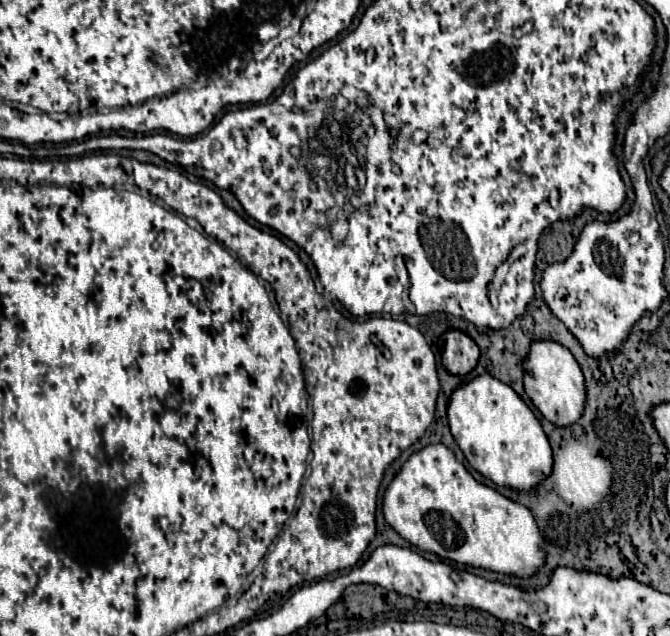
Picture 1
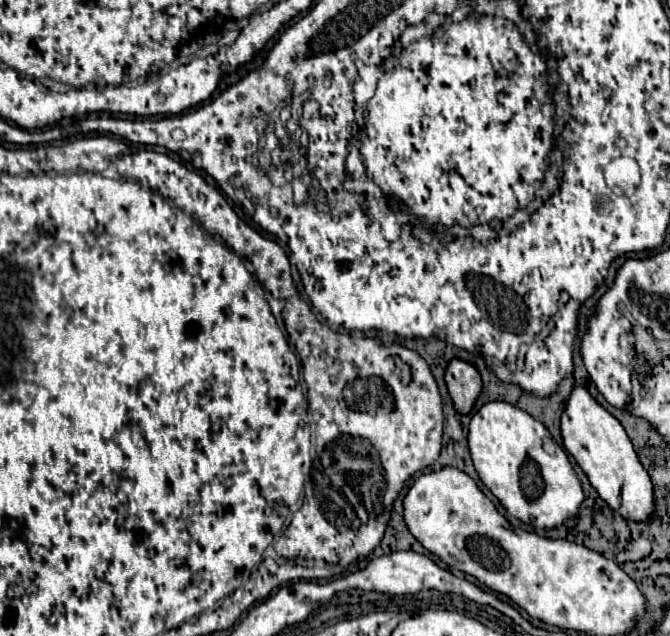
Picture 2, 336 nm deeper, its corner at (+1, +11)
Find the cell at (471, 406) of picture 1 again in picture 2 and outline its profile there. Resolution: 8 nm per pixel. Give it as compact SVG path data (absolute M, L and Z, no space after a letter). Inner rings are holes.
M488 401L472 415L468 425L468 449L480 481L506 507L506 511L534 527L556 527L566 517L578 515L584 493L568 455L554 443L554 453L542 447L548 429L530 413L506 403Z

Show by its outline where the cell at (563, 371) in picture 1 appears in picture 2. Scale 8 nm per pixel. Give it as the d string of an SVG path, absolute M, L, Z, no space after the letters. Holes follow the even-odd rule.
M584 385L572 387L572 393L560 415L562 441L568 453L578 461L578 465L588 475L592 487L598 495L622 517L642 521L654 515L652 507L652 481L646 469L640 465L630 439L626 437L620 421L612 417Z

